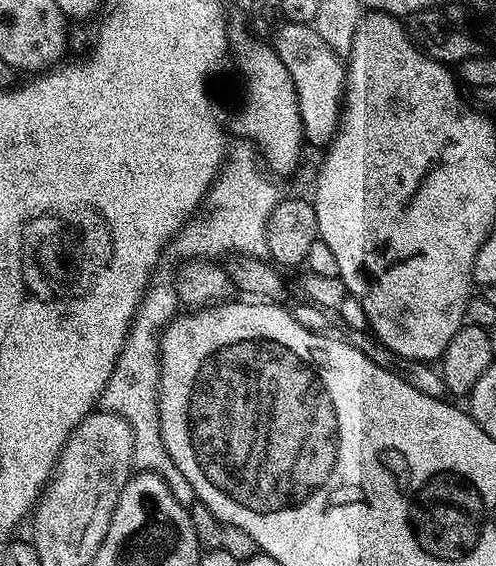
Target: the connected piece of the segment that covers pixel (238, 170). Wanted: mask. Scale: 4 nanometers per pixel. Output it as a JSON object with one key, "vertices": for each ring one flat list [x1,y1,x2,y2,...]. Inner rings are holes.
{"vertices":[[233,137,227,143,224,164,208,190,202,209,193,214,188,223,172,237,170,250,180,260,220,260,223,259,223,254,267,259,266,224,270,212,274,212,282,197,282,191,271,180,273,181,262,169,262,159,256,147,246,138]]}

